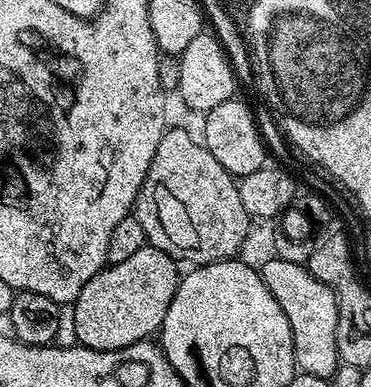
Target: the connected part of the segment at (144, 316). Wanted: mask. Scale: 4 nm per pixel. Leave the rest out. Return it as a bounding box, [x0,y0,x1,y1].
[70,244,180,350]

